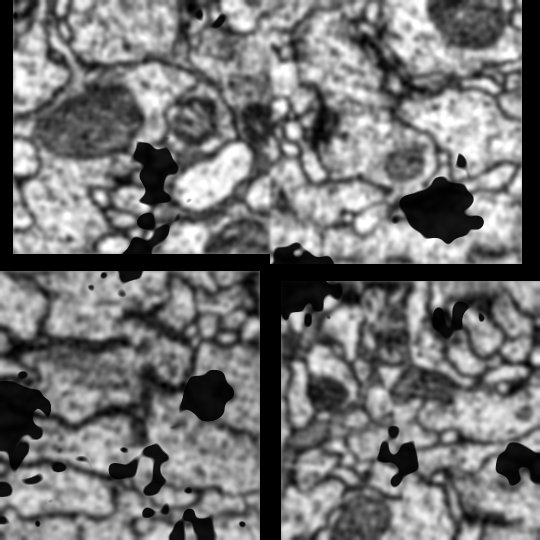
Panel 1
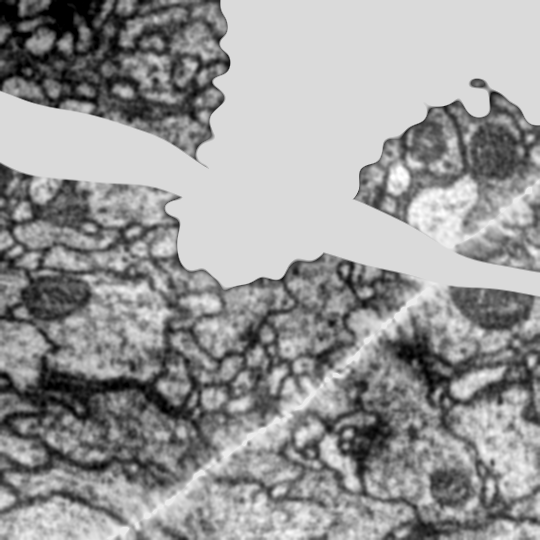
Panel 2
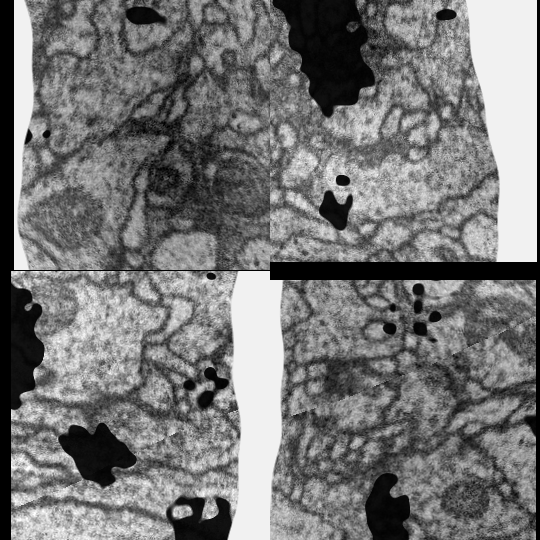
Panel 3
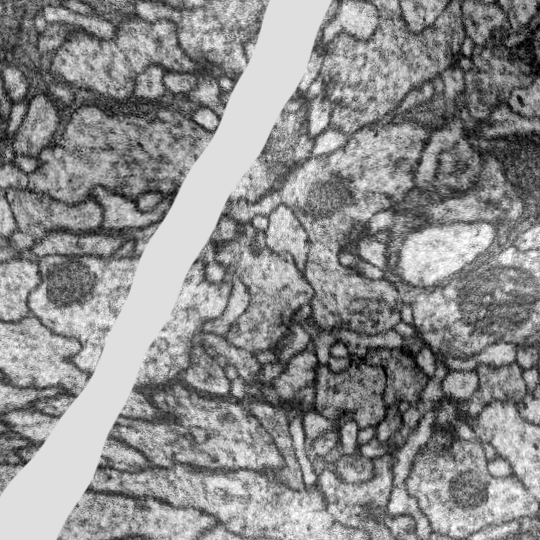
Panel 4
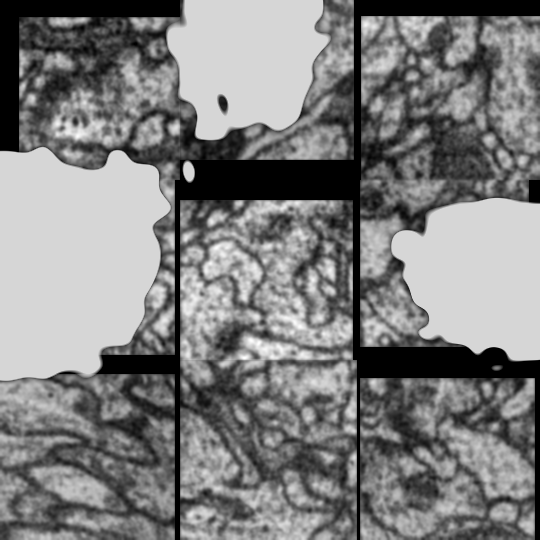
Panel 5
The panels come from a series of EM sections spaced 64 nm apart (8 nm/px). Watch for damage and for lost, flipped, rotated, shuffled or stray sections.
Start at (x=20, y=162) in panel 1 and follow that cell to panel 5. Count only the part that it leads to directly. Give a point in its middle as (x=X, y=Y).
(x=226, y=260)

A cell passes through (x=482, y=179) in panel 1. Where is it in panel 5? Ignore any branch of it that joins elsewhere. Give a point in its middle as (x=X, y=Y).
(x=504, y=512)

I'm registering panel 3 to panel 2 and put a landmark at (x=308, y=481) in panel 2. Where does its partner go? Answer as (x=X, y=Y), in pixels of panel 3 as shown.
(x=315, y=493)

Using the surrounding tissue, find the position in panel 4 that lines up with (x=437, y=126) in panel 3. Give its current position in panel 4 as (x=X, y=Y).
(x=215, y=91)

